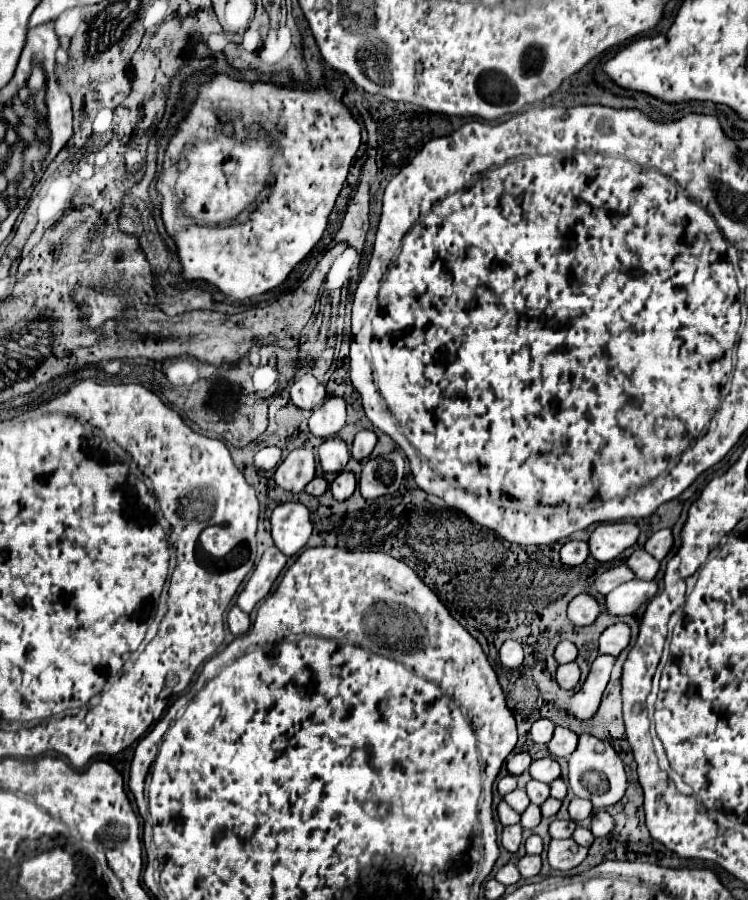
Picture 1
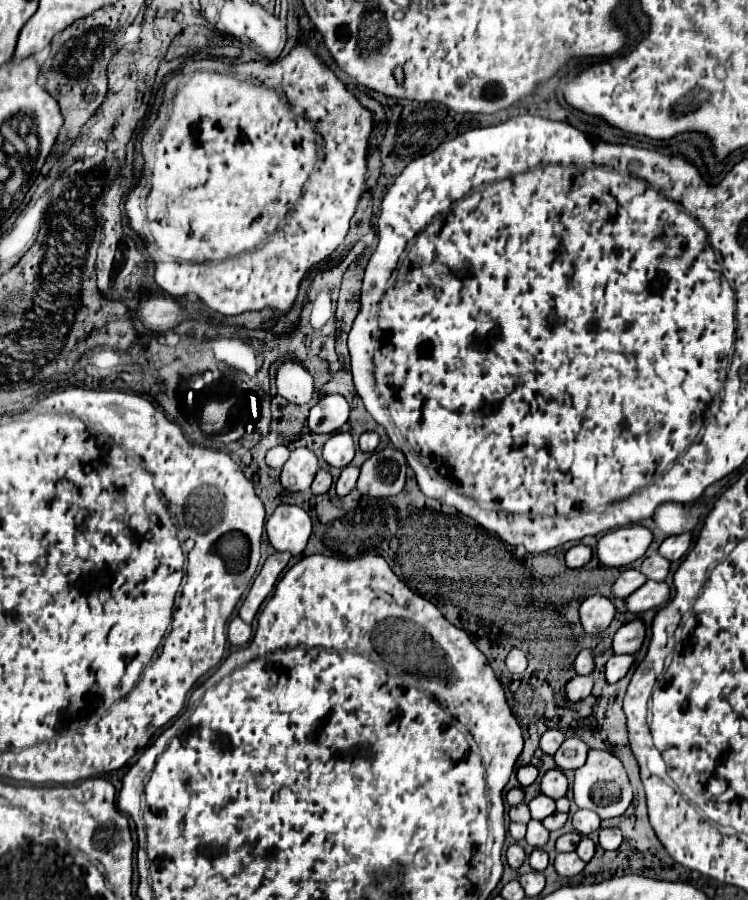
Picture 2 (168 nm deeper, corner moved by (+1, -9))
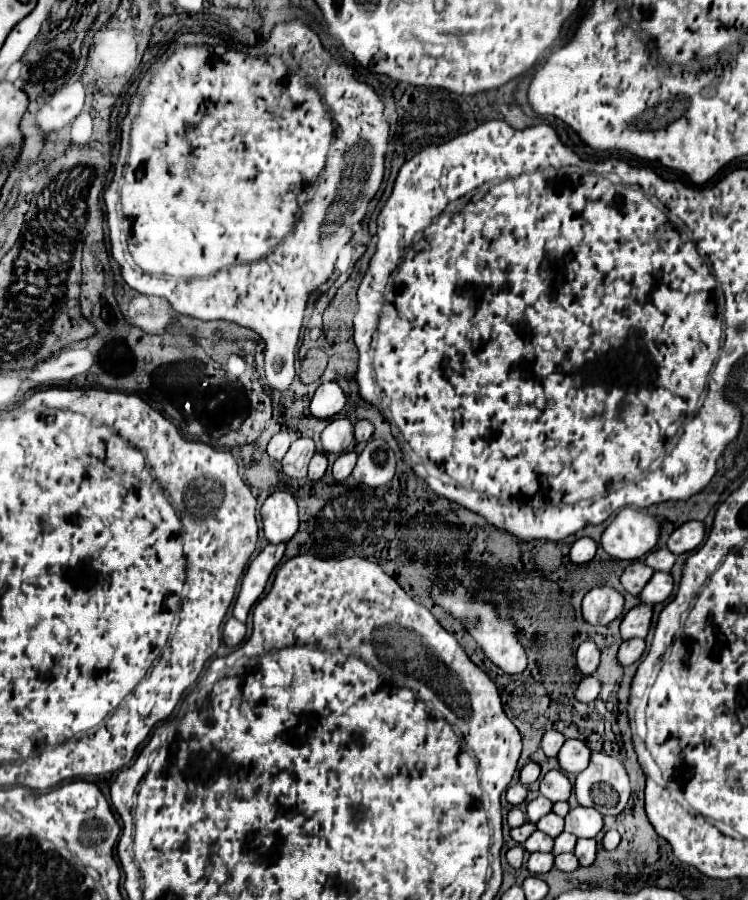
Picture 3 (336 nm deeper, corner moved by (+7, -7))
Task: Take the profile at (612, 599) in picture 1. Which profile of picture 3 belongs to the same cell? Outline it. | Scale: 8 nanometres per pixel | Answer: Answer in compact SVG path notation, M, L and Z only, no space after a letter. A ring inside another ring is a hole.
M654 573L652 579L646 583L646 587L640 591L640 601L646 605L654 605L654 603L662 603L670 597L674 587L674 581L670 577L670 573Z

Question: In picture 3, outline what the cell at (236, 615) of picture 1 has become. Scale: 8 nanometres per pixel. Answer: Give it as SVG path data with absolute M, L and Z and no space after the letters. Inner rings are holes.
M230 617L230 619L226 621L226 625L224 625L224 631L222 631L224 643L226 643L228 647L236 647L236 645L242 643L244 635L246 635L246 625L240 623L238 619Z

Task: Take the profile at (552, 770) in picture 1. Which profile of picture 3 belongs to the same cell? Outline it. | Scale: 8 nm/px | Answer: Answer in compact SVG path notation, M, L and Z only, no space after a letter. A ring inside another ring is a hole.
M552 769L540 781L540 793L544 797L548 797L552 803L556 803L556 801L568 801L570 791L572 791L572 785L570 785L568 777L562 771Z

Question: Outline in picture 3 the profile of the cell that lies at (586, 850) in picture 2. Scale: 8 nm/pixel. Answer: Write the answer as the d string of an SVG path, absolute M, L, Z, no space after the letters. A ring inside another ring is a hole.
M578 839L574 855L578 857L580 865L590 865L596 859L596 841L594 839Z

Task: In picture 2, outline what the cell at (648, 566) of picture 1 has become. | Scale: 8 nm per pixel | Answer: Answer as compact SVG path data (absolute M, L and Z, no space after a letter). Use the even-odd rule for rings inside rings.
M654 553L654 555L648 555L642 565L640 565L640 571L648 577L648 579L654 579L654 581L664 581L666 575L668 575L668 569L670 569L670 561L664 559L660 553Z

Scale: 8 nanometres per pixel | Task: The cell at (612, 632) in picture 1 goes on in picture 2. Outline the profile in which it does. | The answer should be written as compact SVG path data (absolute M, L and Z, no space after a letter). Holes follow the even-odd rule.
M642 619L628 621L614 635L614 653L638 653L646 637L646 625Z

